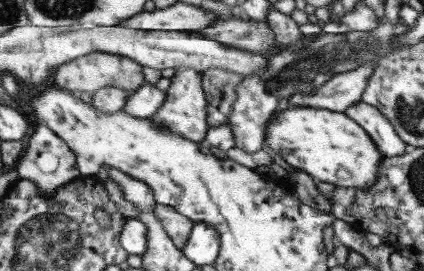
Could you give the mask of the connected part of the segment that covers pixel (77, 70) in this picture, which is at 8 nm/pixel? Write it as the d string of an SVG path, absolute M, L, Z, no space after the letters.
M95 52L93 54L87 54L82 58L71 60L65 65L61 64L56 68L53 78L54 85L58 87L67 88L79 94L82 92L90 92L92 95L97 93L101 88L117 86L118 88L128 90L131 96L146 84L146 73L143 72L143 65L138 64L127 56L113 55L109 52Z

